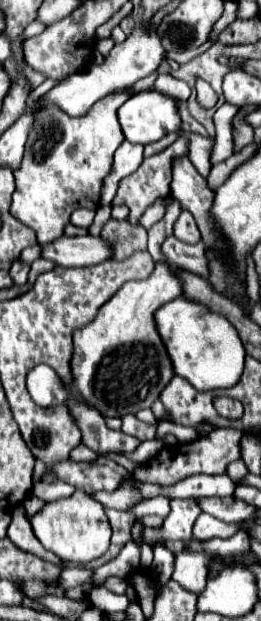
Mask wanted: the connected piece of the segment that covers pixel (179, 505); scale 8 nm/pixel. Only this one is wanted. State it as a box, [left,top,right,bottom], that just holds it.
[144,500,202,546]

